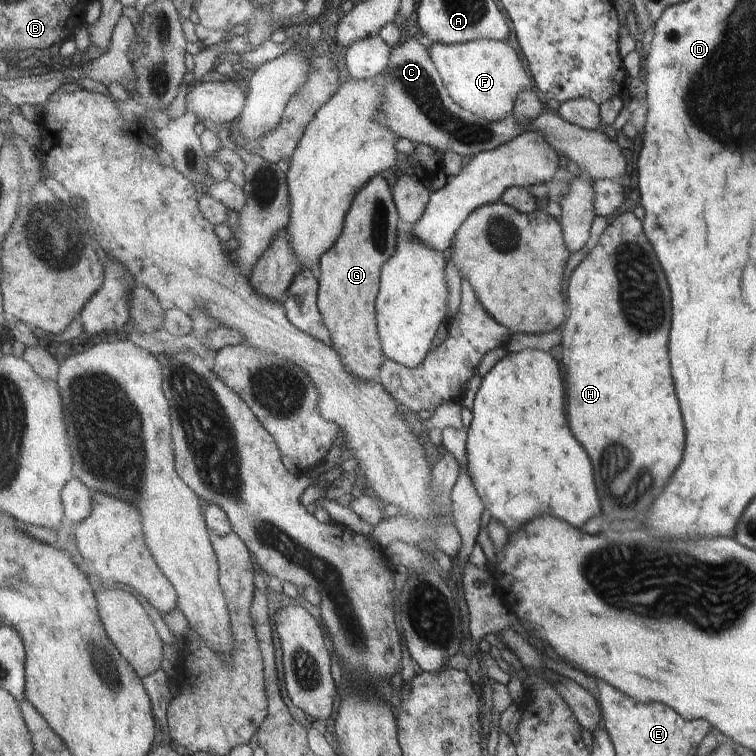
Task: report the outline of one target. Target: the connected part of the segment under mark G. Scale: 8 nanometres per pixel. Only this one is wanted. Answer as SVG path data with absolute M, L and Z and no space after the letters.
M375 176L355 196L347 214L343 234L335 246L321 256L318 307L333 344L347 370L360 379L376 381L388 357L379 336L376 303L380 291L382 268L395 254L399 216L391 186L383 176Z

